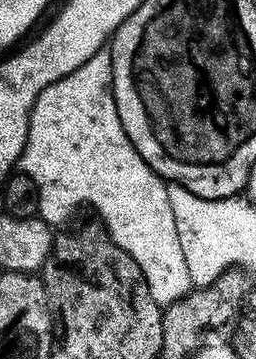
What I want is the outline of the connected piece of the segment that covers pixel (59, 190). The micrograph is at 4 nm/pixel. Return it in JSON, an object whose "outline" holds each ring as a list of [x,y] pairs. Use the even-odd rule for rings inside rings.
{"outline":[[[103,49],[96,52],[92,57],[88,57],[88,61],[84,61],[84,65],[80,65],[80,69],[76,69],[72,73],[68,73],[64,77],[60,77],[54,83],[48,84],[41,93],[36,97],[34,108],[30,114],[28,121],[28,137],[26,144],[22,150],[22,158],[20,160],[21,174],[32,177],[32,181],[38,190],[38,214],[37,218],[44,220],[51,225],[66,225],[71,222],[70,218],[77,213],[81,207],[95,207],[98,210],[97,218],[100,220],[101,226],[106,228],[106,233],[111,241],[116,245],[120,245],[120,249],[124,249],[124,253],[128,253],[132,257],[132,261],[136,261],[136,265],[140,265],[140,269],[146,278],[148,289],[152,293],[152,297],[158,302],[159,307],[165,309],[178,299],[182,299],[185,295],[190,294],[192,284],[190,281],[187,262],[184,261],[183,250],[180,247],[179,234],[176,233],[176,217],[172,217],[172,205],[168,205],[168,183],[161,175],[150,168],[144,161],[144,157],[140,157],[135,140],[130,139],[130,135],[126,132],[126,127],[122,124],[122,119],[118,116],[118,103],[114,100],[114,59],[109,55],[109,50]]]}

